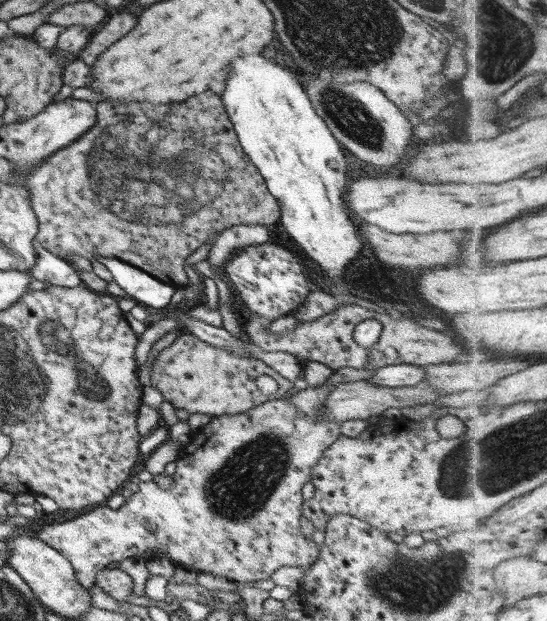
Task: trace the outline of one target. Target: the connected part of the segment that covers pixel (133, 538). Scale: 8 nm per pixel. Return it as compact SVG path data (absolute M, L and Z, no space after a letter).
M340 368L333 372L331 376L318 387L300 387L296 390L290 398L284 401L276 400L266 401L254 409L238 413L237 415L219 415L213 416L208 425L202 427L193 433L190 442L183 446L180 450L180 454L176 459L176 470L172 475L174 477L174 485L168 487L168 489L161 489L156 482L152 479L148 482L143 482L135 488L134 493L126 499L126 502L119 509L113 509L108 506L97 506L97 508L73 518L72 520L66 520L64 522L45 521L41 523L41 529L37 532L37 538L44 541L49 547L55 548L58 552L66 557L75 571L75 578L79 580L86 588L95 588L95 574L105 570L107 565L116 562L122 562L128 557L131 559L145 559L148 557L159 556L167 557L169 560L177 561L181 565L187 565L187 567L195 567L199 569L199 572L213 571L215 576L225 577L238 584L245 584L252 581L261 581L261 579L269 579L271 575L284 566L289 567L303 567L310 566L320 556L320 548L317 544L309 538L305 538L305 535L301 532L301 519L302 512L304 510L304 497L302 489L307 482L310 481L311 467L317 463L317 460L323 455L331 444L333 444L340 436L339 422L335 421L319 421L315 423L314 417L316 413L320 413L320 409L324 407L328 395L340 385L340 383L347 383L351 381L365 381L371 379L374 371L365 371L353 368Z

